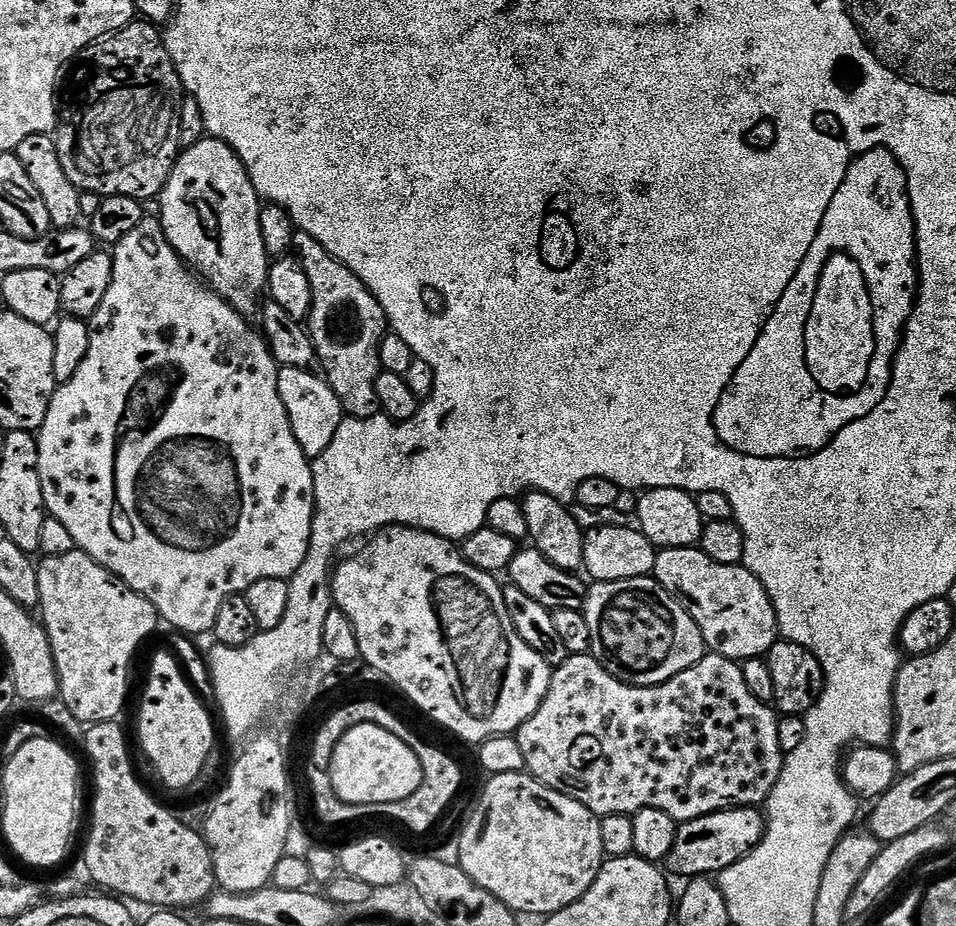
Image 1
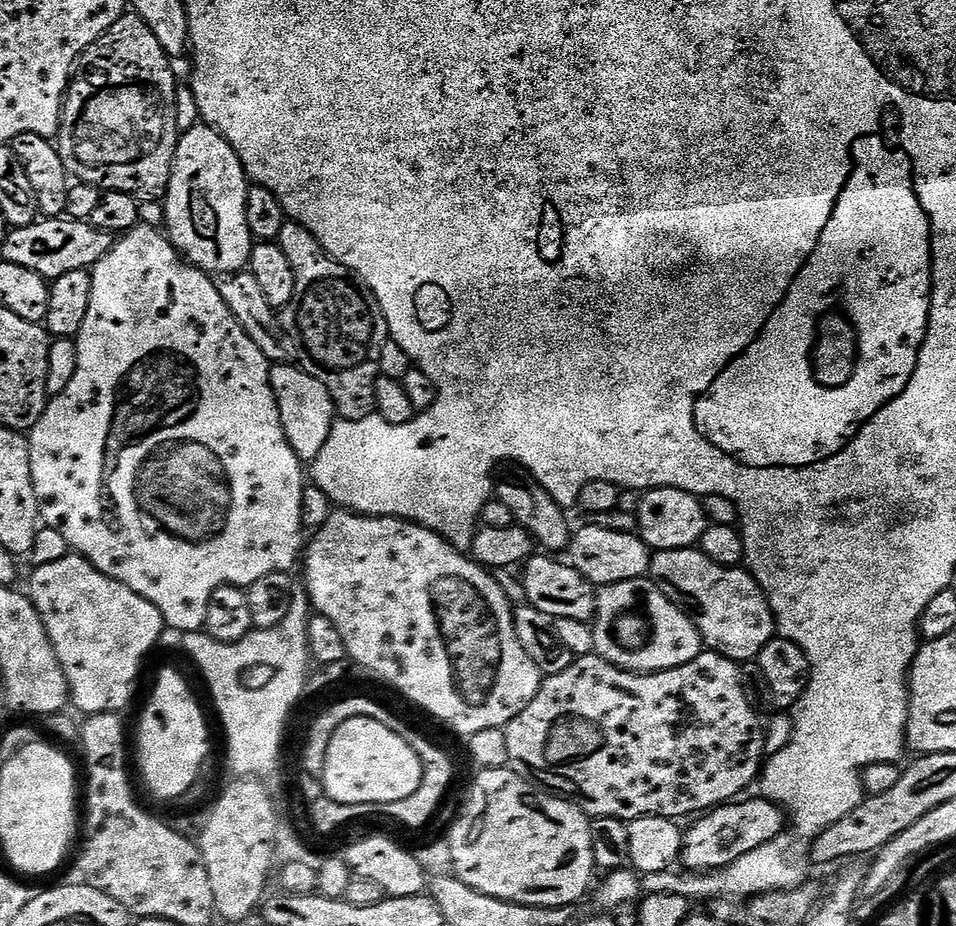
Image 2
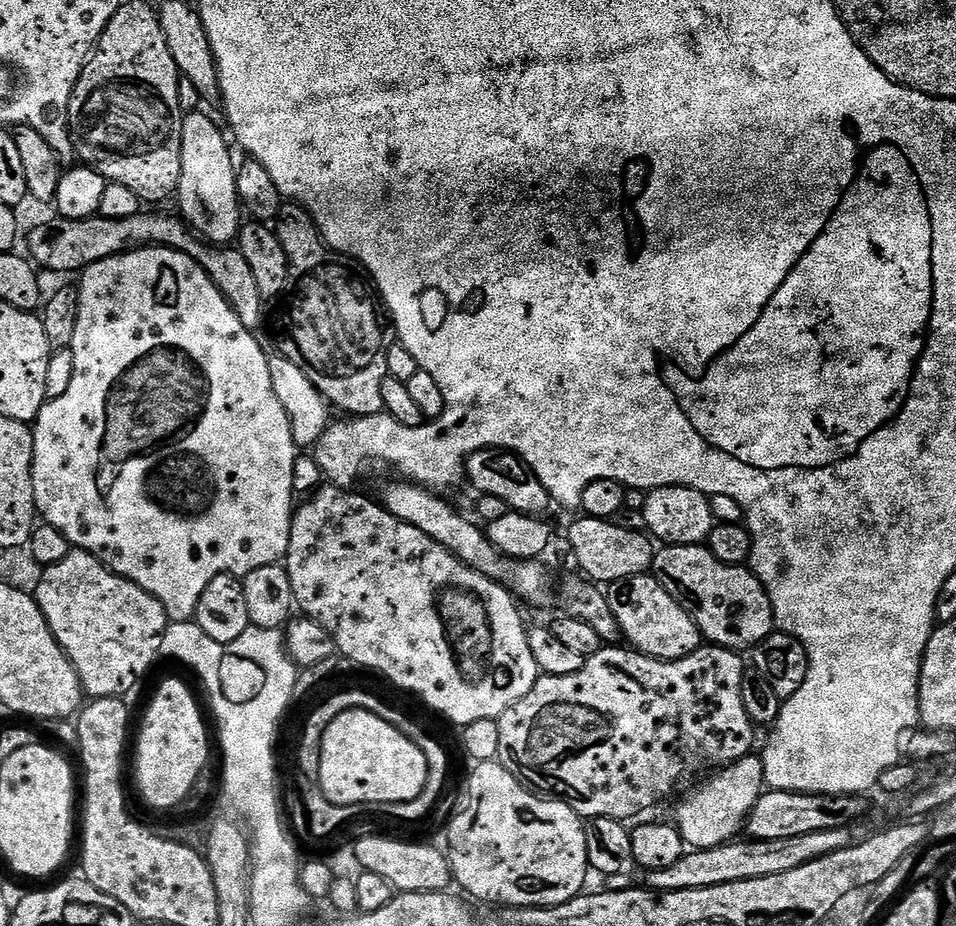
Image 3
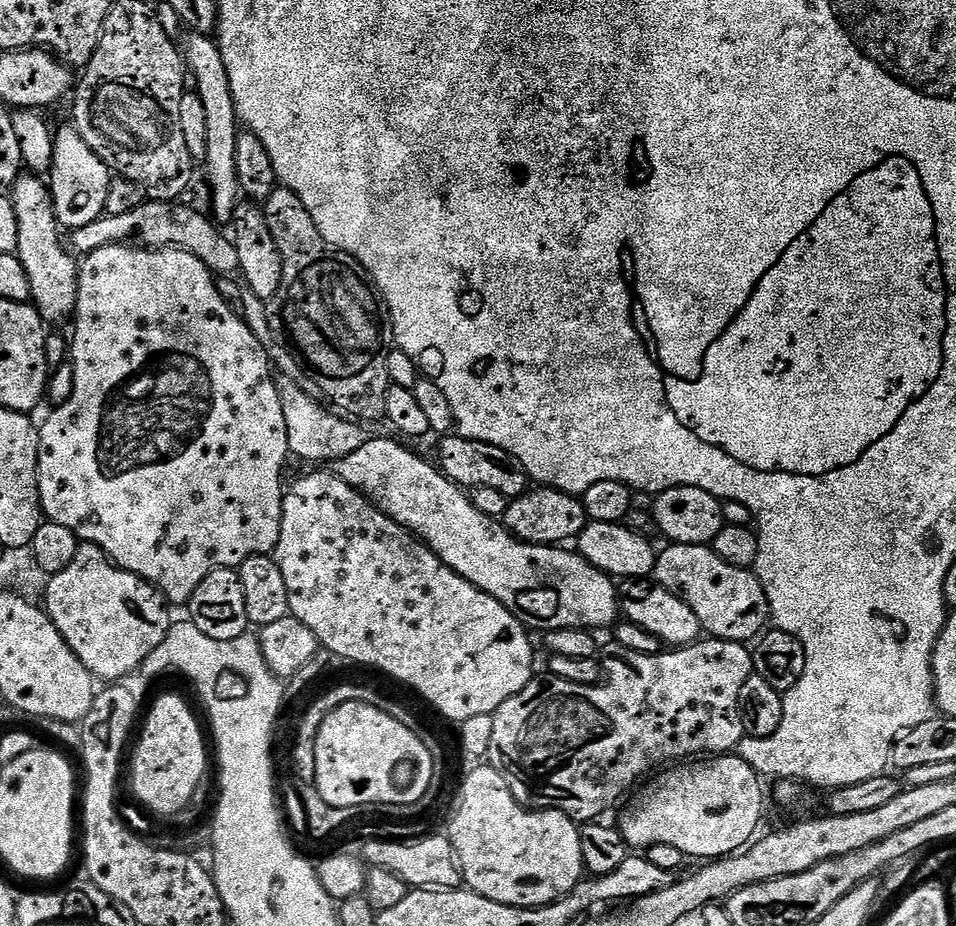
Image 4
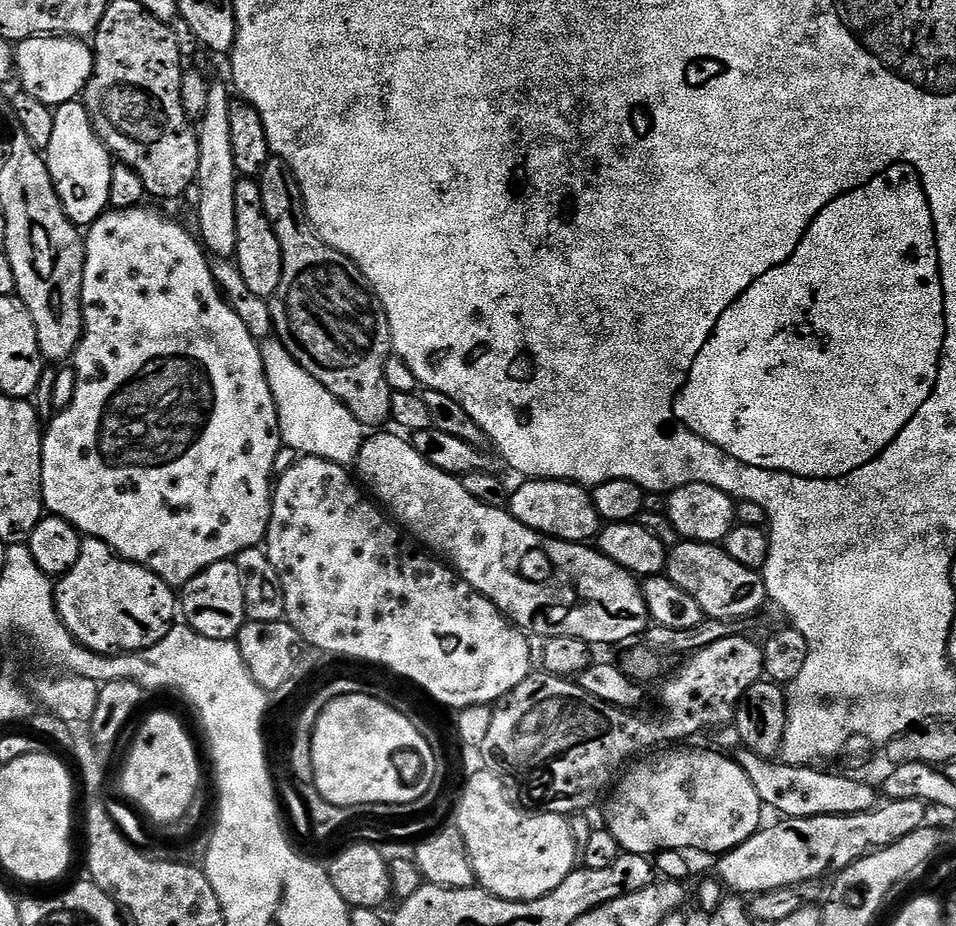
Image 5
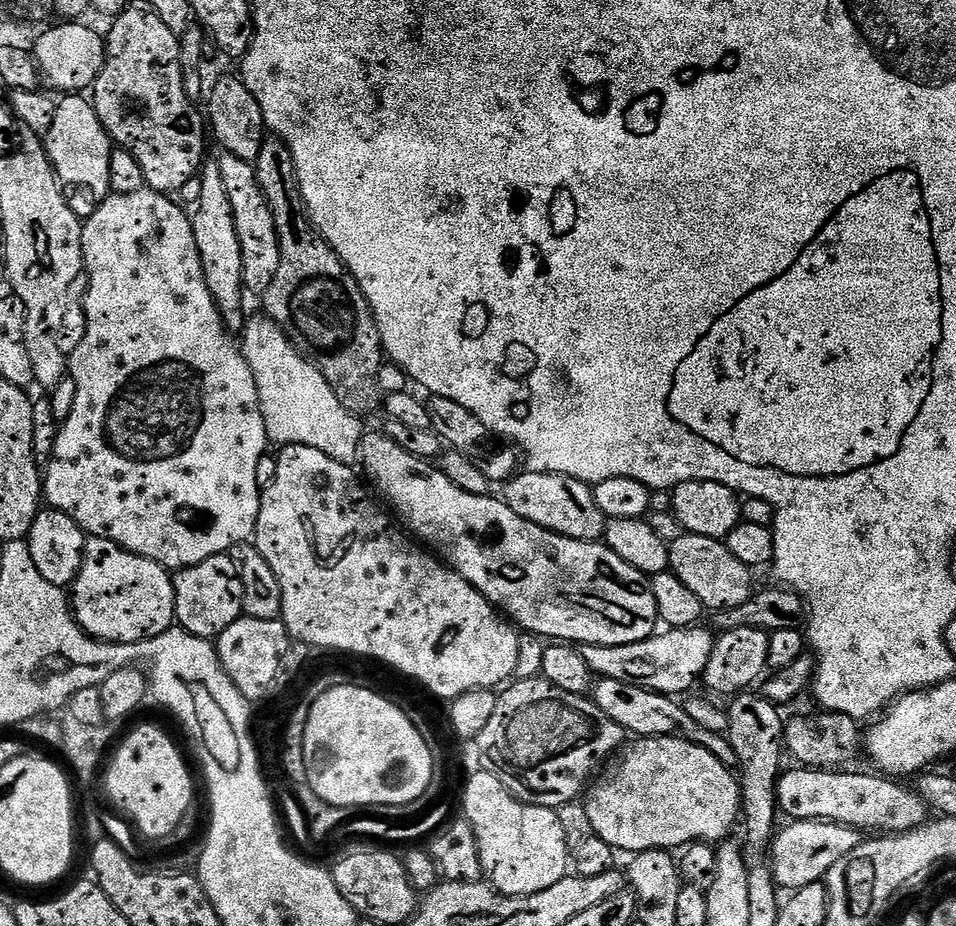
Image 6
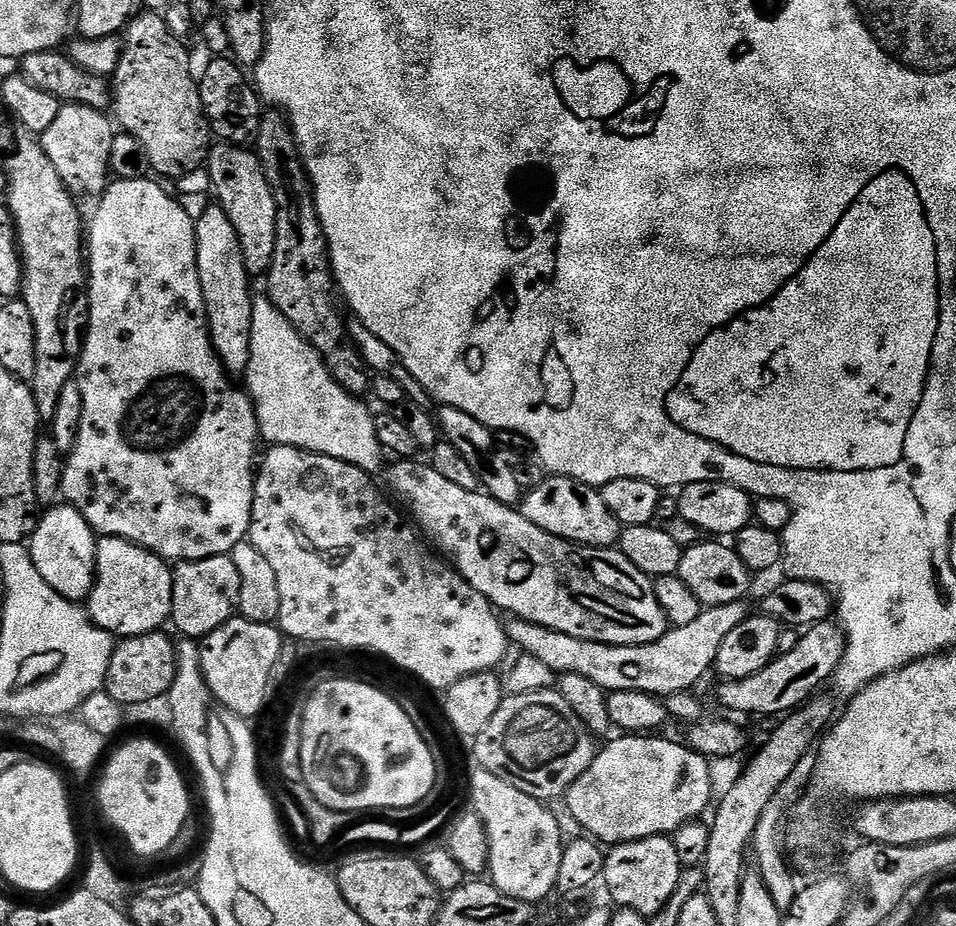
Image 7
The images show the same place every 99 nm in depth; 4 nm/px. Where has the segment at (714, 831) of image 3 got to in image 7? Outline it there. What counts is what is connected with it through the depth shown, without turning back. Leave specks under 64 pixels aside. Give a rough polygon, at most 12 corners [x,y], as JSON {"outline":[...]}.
{"outline":[[620,734],[568,787],[601,845],[672,836],[713,803],[710,760]]}

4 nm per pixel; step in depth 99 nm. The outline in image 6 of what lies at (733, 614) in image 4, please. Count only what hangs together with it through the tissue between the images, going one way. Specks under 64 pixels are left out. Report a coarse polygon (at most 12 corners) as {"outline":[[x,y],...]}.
{"outline":[[681,534],[668,567],[708,610],[742,606],[753,569],[724,540]]}

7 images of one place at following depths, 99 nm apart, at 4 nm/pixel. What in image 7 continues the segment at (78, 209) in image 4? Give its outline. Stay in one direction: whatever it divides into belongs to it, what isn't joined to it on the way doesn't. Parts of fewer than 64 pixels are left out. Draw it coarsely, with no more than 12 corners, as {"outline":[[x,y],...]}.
{"outline":[[64,104],[42,134],[73,197],[104,195],[113,121]]}

